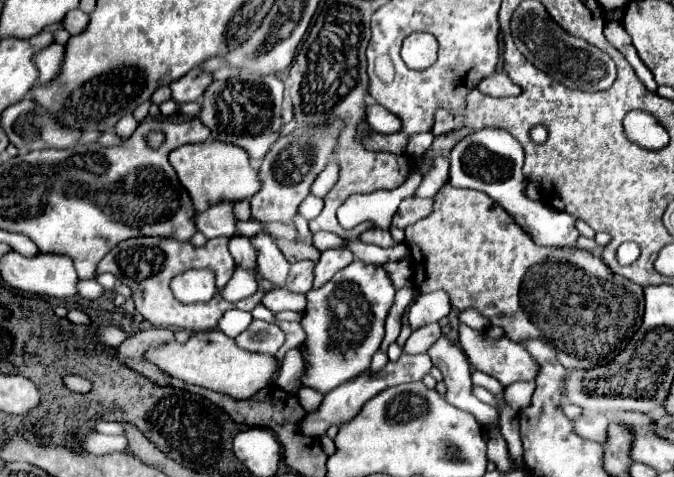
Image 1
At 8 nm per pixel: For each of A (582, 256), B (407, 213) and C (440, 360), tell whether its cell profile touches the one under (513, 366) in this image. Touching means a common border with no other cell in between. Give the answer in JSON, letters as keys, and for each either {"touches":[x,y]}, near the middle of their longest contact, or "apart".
{"A":{"touches":[513,340]},"B":"apart","C":{"touches":[467,359]}}

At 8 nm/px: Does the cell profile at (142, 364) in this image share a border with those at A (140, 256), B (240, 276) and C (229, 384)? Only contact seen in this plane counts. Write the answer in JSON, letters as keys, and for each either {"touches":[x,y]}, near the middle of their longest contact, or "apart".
{"A":{"touches":[164,327]},"B":"apart","C":{"touches":[160,367]}}

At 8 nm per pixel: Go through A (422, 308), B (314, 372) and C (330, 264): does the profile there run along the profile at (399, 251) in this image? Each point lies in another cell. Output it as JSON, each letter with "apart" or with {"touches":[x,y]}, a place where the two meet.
{"A":"apart","B":{"touches":[366,262]},"C":{"touches":[351,251]}}

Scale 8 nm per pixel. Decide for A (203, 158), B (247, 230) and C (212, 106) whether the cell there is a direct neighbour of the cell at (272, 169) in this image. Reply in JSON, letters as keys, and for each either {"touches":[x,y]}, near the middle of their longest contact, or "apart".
{"A":{"touches":[261,185]},"B":{"touches":[258,221]},"C":{"touches":[271,146]}}

